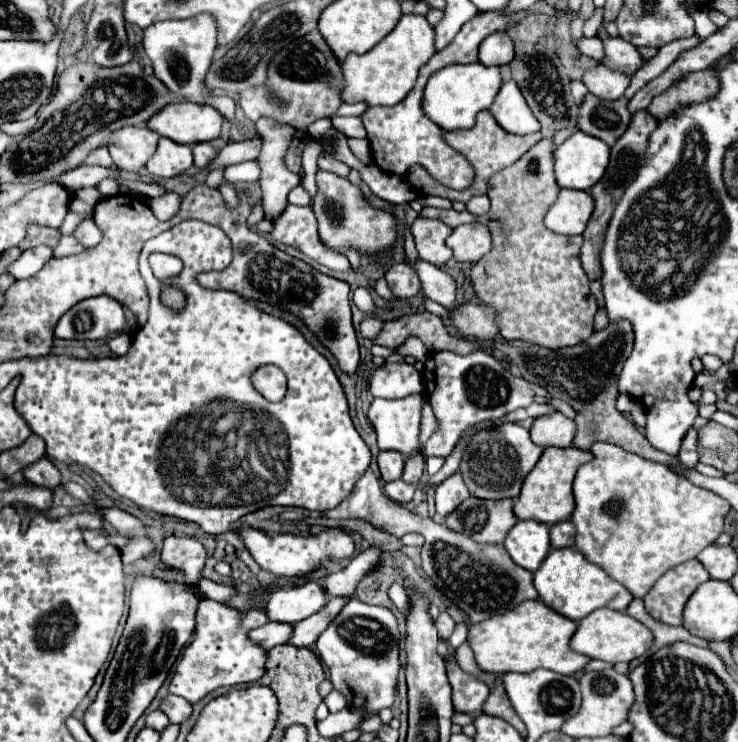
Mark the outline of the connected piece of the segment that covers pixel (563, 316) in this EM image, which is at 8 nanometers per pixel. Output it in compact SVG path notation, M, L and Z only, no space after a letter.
M551 139L539 141L533 149L529 149L517 163L511 167L499 171L491 177L489 191L491 199L491 211L483 217L473 217L469 211L457 213L455 209L435 209L435 207L423 207L419 213L421 217L439 219L449 227L461 225L461 223L485 223L491 229L493 235L493 251L487 253L479 263L475 263L471 271L471 281L475 285L475 295L479 295L481 301L493 305L499 313L499 331L501 337L507 341L521 339L529 343L537 343L549 349L569 347L577 345L589 339L593 333L593 317L597 313L597 301L589 291L589 279L581 267L579 261L579 249L583 243L583 237L563 237L553 231L549 231L543 223L543 217L551 203L555 203L559 195L559 185L555 181L553 173L553 159L551 159Z

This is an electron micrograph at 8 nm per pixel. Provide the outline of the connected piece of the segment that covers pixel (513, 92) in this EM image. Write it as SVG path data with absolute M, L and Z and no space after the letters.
M507 81L501 85L501 89L499 89L493 105L489 107L489 111L493 113L497 123L509 133L527 135L527 133L535 133L541 129L539 121L531 113L529 105L523 99L515 81Z

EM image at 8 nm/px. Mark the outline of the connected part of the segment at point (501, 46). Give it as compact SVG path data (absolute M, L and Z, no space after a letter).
M507 33L489 35L479 47L479 61L487 67L491 65L507 65L513 57L513 41Z

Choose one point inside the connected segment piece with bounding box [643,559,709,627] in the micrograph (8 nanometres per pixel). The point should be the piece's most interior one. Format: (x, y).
(665, 602)

